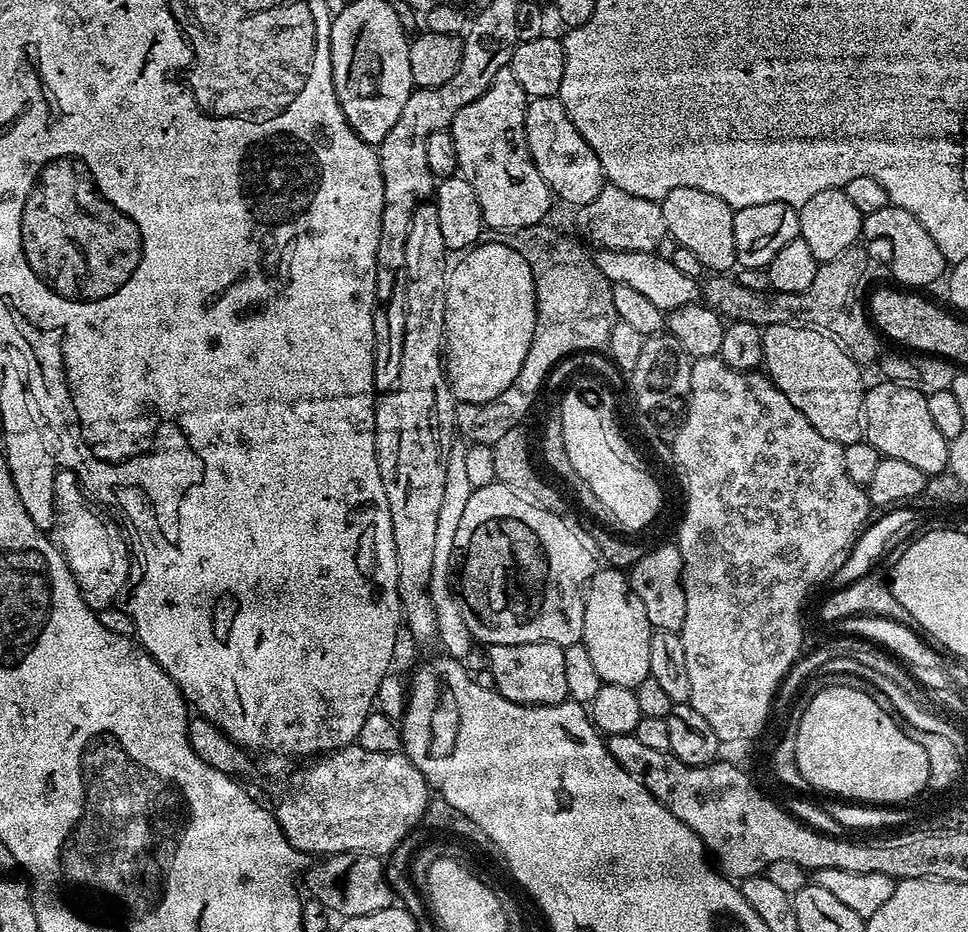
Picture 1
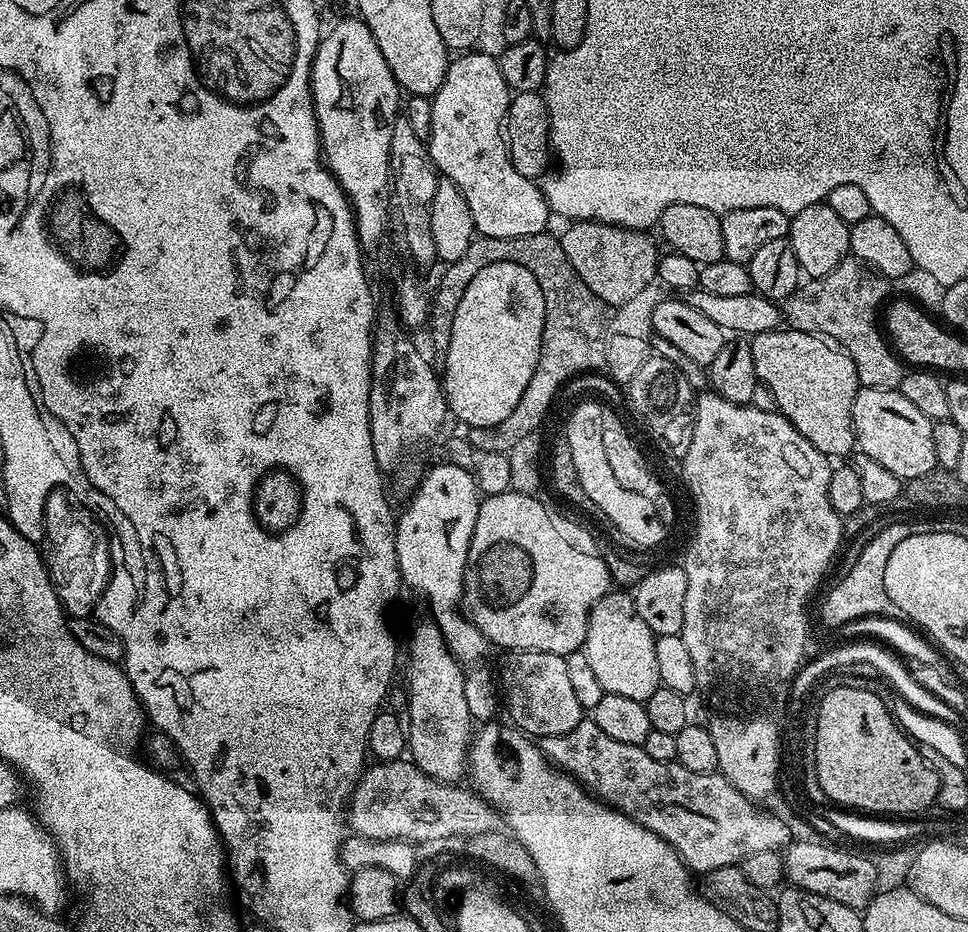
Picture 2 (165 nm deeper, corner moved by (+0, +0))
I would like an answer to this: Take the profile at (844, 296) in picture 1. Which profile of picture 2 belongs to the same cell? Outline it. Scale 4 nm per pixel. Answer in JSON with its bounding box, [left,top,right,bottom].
[782,258,906,389]

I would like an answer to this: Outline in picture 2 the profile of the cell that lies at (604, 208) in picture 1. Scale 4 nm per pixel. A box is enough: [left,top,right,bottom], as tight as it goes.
[558,220,658,306]

